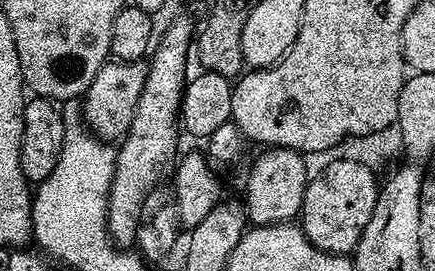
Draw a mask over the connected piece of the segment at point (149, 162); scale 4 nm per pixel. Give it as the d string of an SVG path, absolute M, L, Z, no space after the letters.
M181 17L174 25L166 27L162 37L160 34L148 58L143 95L139 95L139 107L135 107L129 132L116 150L117 166L109 188L109 206L105 218L109 238L118 246L129 247L136 242L137 229L141 226L143 214L146 212L145 200L152 195L153 188L165 176L166 180L174 172L175 162L179 157L177 133L179 134L181 95L185 91L187 74L190 72L189 61L194 41L195 25L193 29L192 23Z

